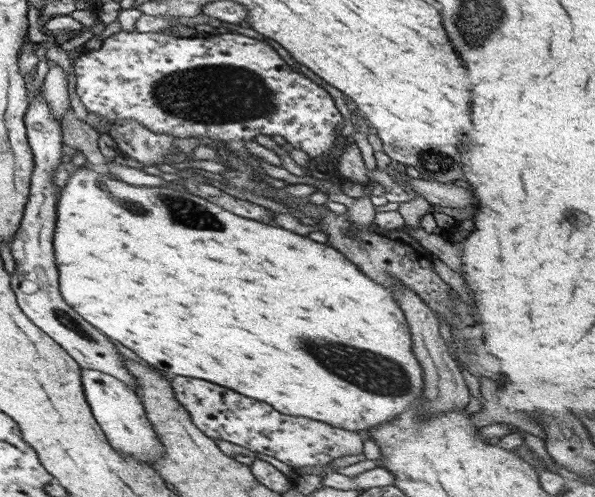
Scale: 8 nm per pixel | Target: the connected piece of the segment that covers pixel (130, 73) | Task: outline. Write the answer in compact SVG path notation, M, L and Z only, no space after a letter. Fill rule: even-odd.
M119 31L104 38L98 50L88 50L75 59L70 60L71 71L75 78L74 89L76 96L78 96L82 106L86 108L88 113L100 114L100 117L106 119L110 126L118 120L136 120L137 124L148 128L154 134L168 134L178 139L204 137L224 143L227 143L229 140L254 140L258 135L266 135L268 137L279 135L293 148L306 152L310 159L319 159L324 154L330 153L340 135L338 133L341 122L340 112L336 109L334 100L328 95L328 92L324 91L320 85L310 81L308 77L293 71L268 43L248 38L248 36L239 33L220 33L200 38L197 36L167 36L160 32Z

